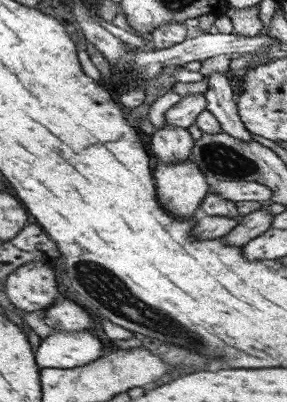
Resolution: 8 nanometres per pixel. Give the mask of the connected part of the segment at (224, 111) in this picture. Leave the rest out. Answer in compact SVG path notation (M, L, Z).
M216 72L207 76L207 82L208 87L203 94L205 97L204 110L209 111L215 117L221 127L221 132L231 135L239 143L251 141L251 135L238 117L228 75Z

